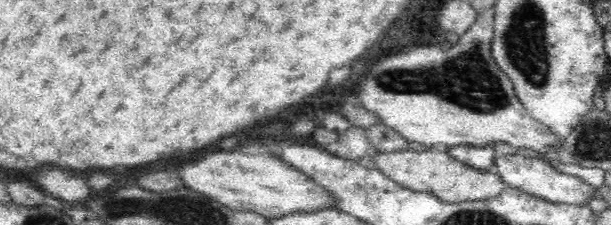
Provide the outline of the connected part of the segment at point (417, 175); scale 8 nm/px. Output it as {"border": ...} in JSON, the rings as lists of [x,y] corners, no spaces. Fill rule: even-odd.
{"border":[[[434,147],[429,151],[380,152],[374,158],[374,168],[381,171],[388,179],[412,191],[434,194],[446,203],[462,203],[496,197],[505,183],[496,171],[480,171],[462,164],[444,148]]]}

